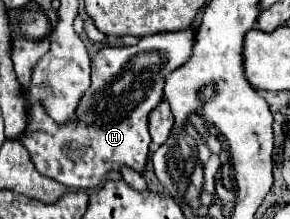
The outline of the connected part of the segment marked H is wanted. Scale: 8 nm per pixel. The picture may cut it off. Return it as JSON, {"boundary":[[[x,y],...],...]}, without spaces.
{"boundary":[[[197,27],[173,33],[141,37],[133,47],[103,47],[91,57],[91,87],[79,103],[79,123],[59,127],[35,105],[29,109],[25,135],[19,139],[29,151],[35,169],[69,187],[99,187],[105,173],[123,165],[143,171],[147,165],[151,135],[147,117],[163,101],[163,81],[191,57]]]}

